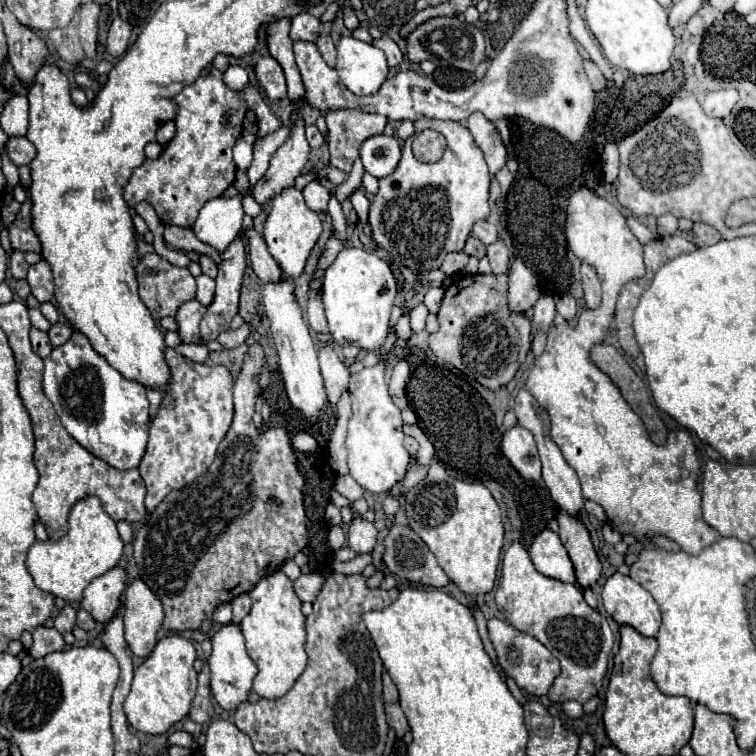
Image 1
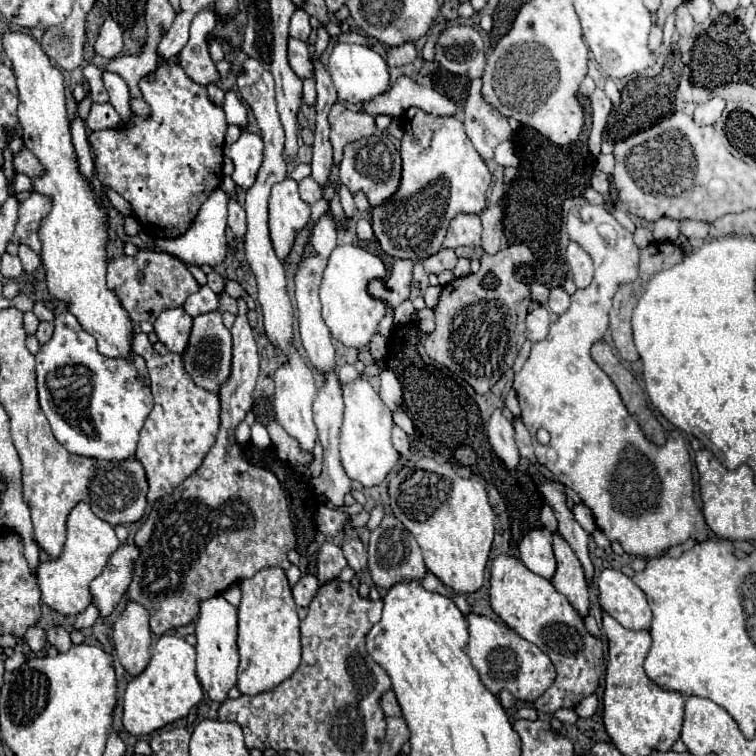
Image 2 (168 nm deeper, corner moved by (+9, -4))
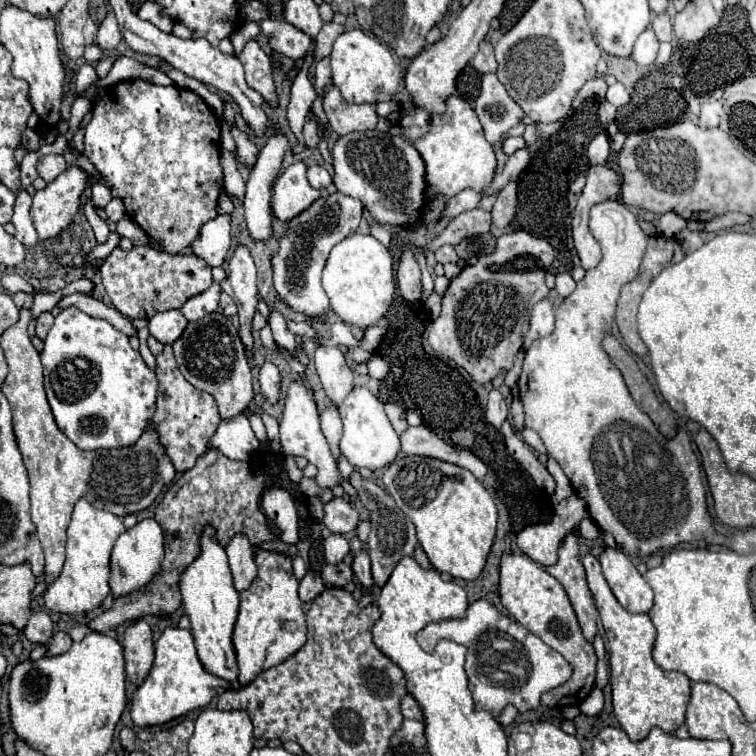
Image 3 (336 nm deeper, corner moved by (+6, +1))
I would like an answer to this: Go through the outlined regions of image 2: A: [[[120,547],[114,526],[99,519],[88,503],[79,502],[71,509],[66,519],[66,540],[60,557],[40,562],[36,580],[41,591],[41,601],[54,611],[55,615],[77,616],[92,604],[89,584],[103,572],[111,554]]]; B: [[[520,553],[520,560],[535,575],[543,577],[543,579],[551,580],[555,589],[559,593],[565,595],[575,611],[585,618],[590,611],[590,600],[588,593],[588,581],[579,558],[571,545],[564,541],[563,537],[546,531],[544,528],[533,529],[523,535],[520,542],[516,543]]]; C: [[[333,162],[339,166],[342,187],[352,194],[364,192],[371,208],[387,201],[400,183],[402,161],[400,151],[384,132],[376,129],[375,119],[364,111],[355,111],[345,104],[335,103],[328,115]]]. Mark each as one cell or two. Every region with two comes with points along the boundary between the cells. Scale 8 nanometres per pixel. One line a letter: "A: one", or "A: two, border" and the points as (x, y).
A: one
B: two, border (552, 534), (551, 548), (556, 563), (551, 579)
C: two, border (377, 131), (357, 140), (352, 140), (343, 149), (342, 158), (338, 165)

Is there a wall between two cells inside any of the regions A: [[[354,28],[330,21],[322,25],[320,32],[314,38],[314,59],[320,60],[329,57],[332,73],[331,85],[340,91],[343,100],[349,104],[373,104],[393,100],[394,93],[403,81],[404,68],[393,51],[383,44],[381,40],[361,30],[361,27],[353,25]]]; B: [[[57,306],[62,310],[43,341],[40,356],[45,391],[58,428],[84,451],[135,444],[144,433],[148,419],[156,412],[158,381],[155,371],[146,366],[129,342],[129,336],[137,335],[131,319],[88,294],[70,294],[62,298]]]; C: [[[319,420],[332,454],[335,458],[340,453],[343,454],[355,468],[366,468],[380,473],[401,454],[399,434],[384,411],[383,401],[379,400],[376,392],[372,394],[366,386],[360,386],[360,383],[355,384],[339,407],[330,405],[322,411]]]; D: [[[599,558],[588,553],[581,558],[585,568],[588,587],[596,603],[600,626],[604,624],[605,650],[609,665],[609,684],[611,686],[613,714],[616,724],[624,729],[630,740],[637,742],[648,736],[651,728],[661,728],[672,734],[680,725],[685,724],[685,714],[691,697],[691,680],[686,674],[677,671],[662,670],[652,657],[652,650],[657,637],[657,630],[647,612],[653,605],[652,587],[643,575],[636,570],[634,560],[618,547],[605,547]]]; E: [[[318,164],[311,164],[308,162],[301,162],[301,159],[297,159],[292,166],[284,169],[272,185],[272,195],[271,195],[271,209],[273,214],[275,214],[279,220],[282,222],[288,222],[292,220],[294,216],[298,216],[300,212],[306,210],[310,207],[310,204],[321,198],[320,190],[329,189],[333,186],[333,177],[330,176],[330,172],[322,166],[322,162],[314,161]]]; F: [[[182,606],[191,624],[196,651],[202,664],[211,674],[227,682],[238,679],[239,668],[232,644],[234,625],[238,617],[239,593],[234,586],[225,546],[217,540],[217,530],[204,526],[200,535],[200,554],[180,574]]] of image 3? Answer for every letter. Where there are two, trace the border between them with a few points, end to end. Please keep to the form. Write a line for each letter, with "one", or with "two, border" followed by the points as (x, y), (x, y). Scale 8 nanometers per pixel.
A: two, border (347, 27), (334, 40), (331, 51), (328, 54), (329, 56)
B: two, border (62, 309), (74, 305), (89, 315), (109, 321), (128, 336)
C: two, border (338, 407), (342, 425), (341, 436), (338, 442), (338, 449), (341, 452)
D: two, border (598, 558), (603, 578), (615, 599), (629, 611), (646, 613)
E: two, border (308, 163), (306, 165), (307, 181), (318, 191)
F: one

